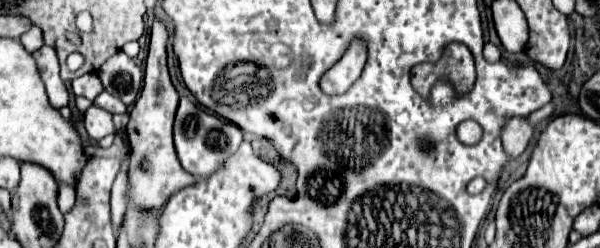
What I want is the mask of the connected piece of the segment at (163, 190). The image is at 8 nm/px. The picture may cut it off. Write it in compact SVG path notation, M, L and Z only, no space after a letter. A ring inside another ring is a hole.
M163 22L153 24L149 56L145 68L145 86L139 100L133 104L127 124L127 136L131 144L131 166L129 166L129 204L157 210L167 204L175 190L183 190L195 182L195 178L183 170L173 146L173 118L177 110L177 90L169 80L167 70L167 28Z

